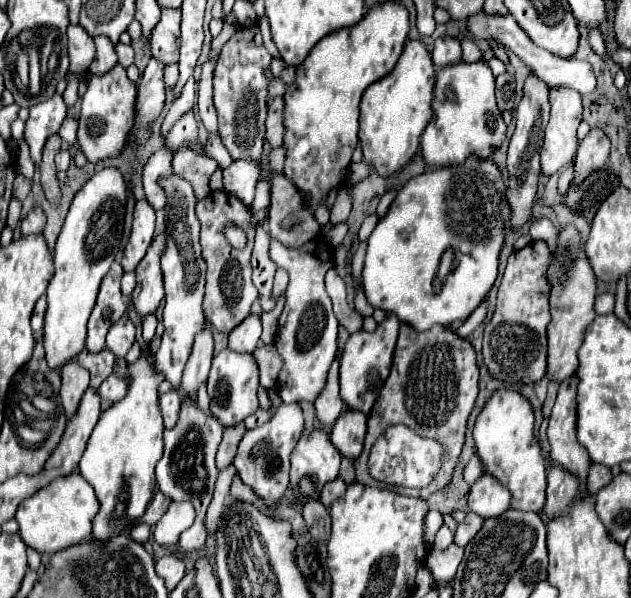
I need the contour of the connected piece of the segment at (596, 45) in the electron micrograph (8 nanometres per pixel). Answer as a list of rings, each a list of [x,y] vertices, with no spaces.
[[[594,27],[594,29],[588,31],[588,43],[590,43],[590,47],[592,47],[600,57],[608,57],[608,51],[606,51],[606,45],[604,45],[604,37],[602,37],[602,33],[600,33],[598,27]]]

